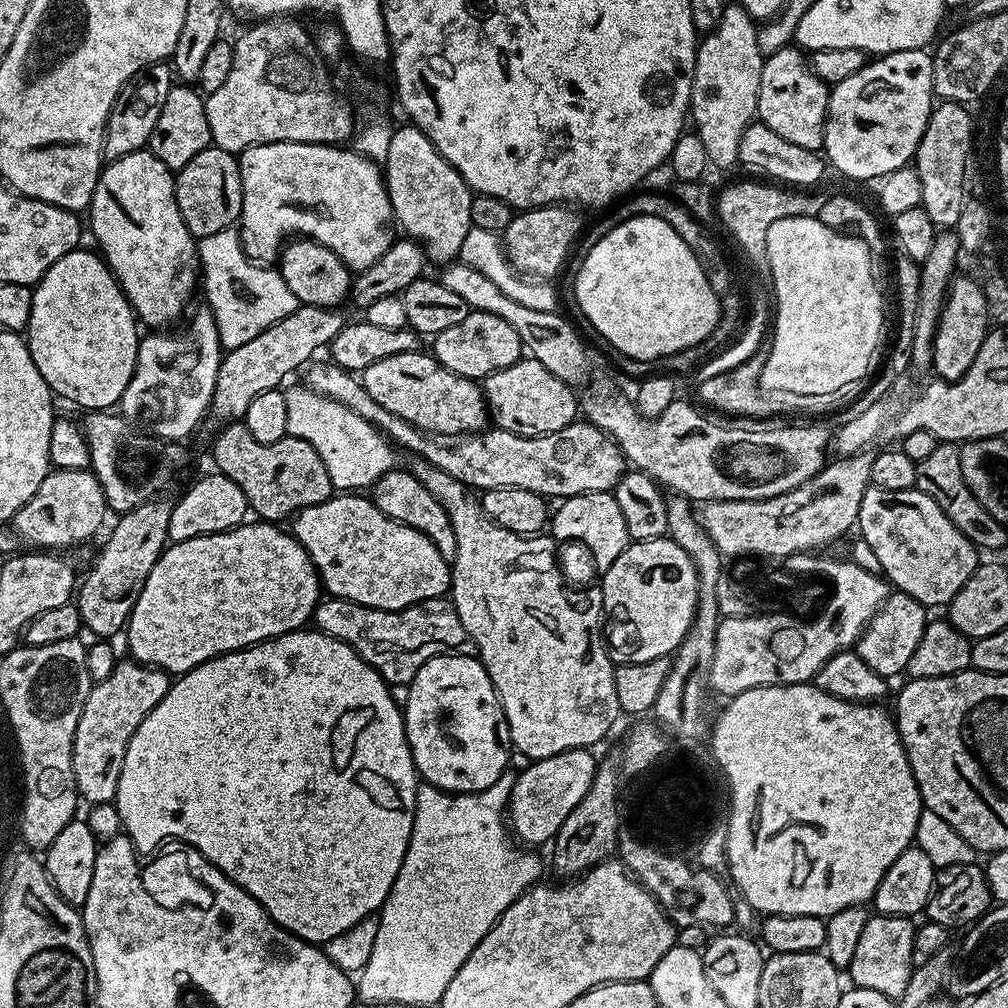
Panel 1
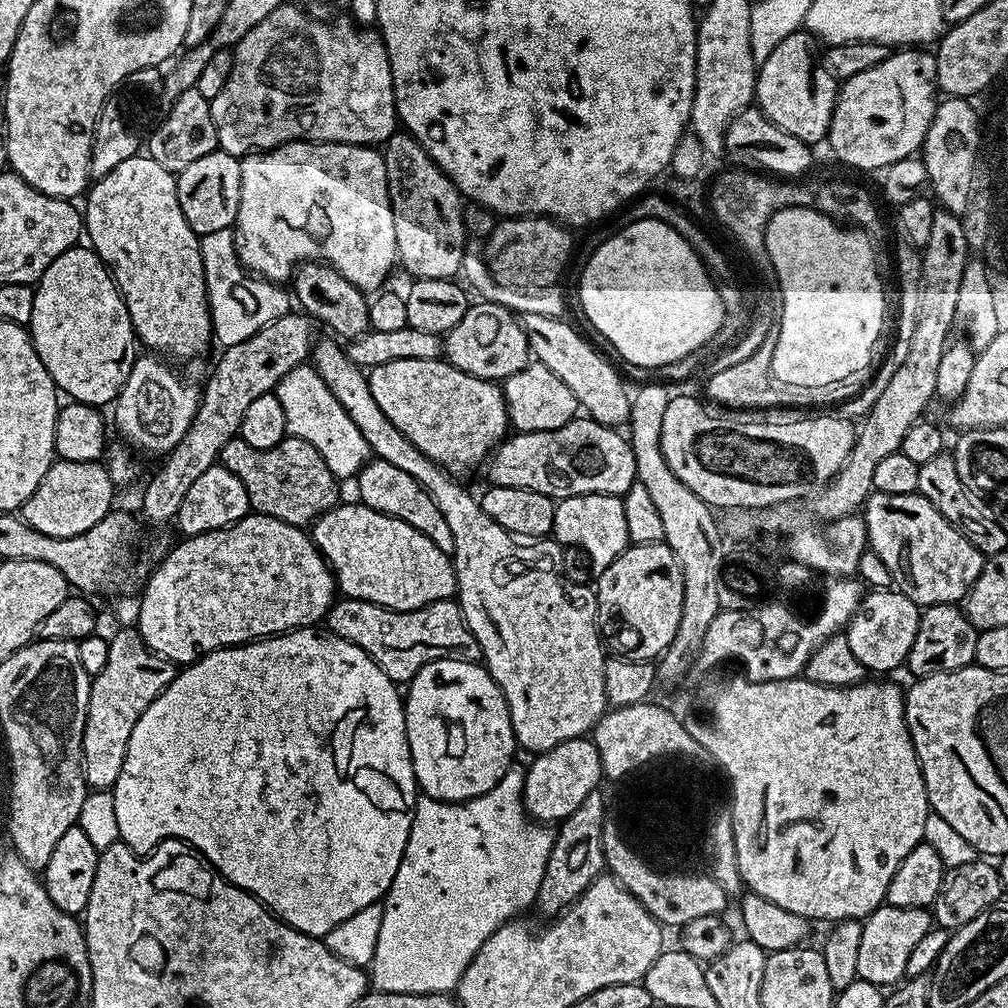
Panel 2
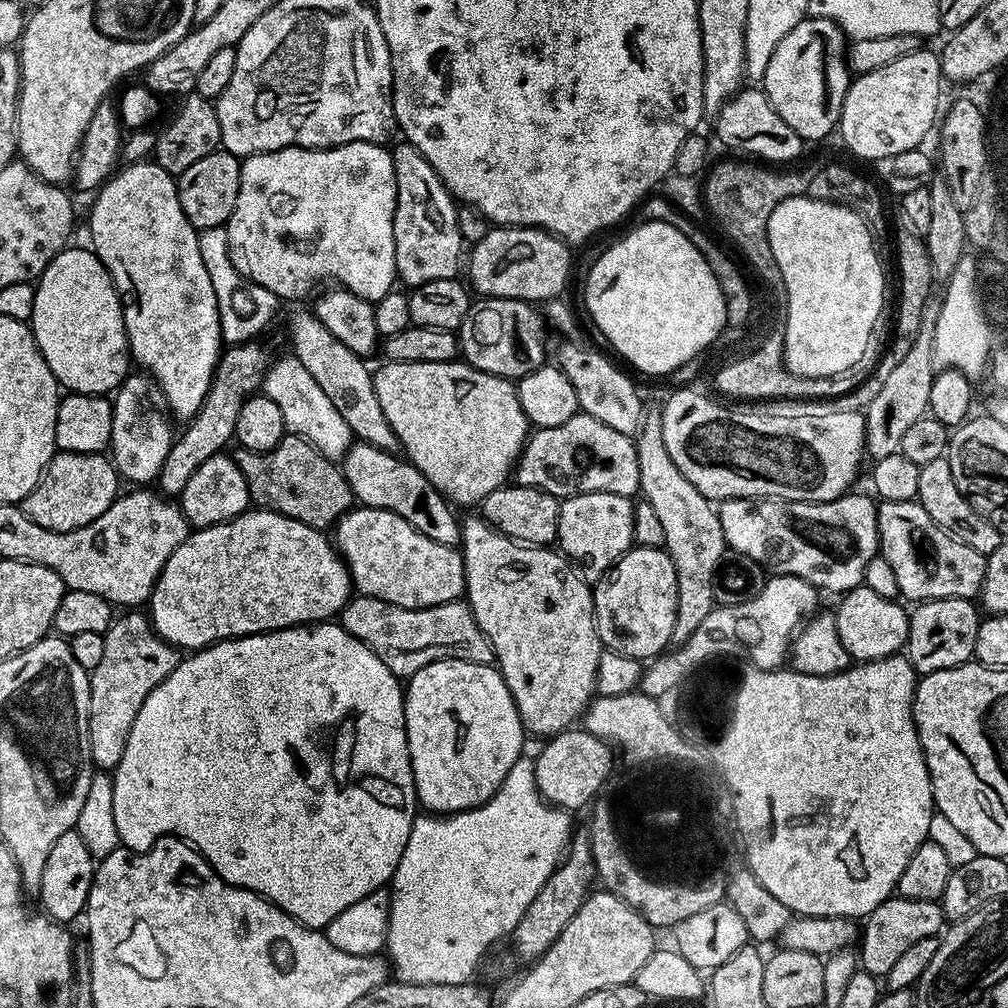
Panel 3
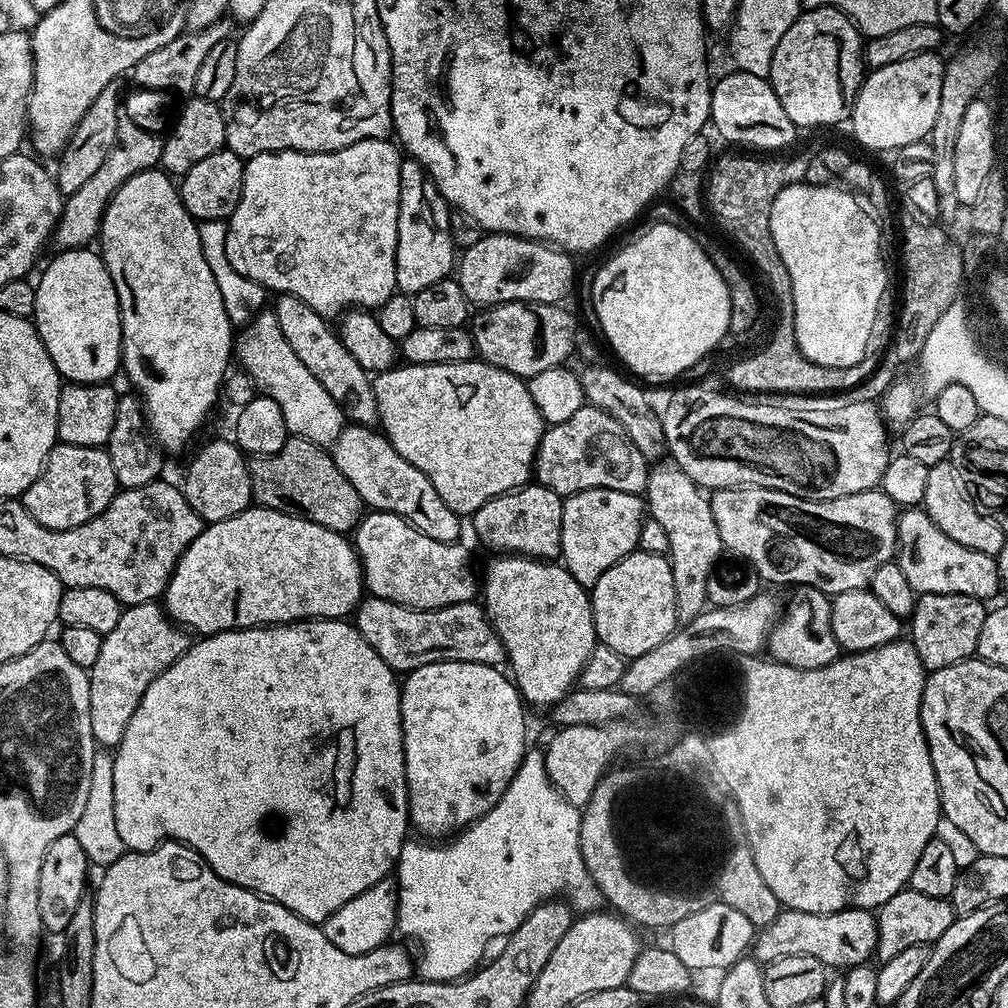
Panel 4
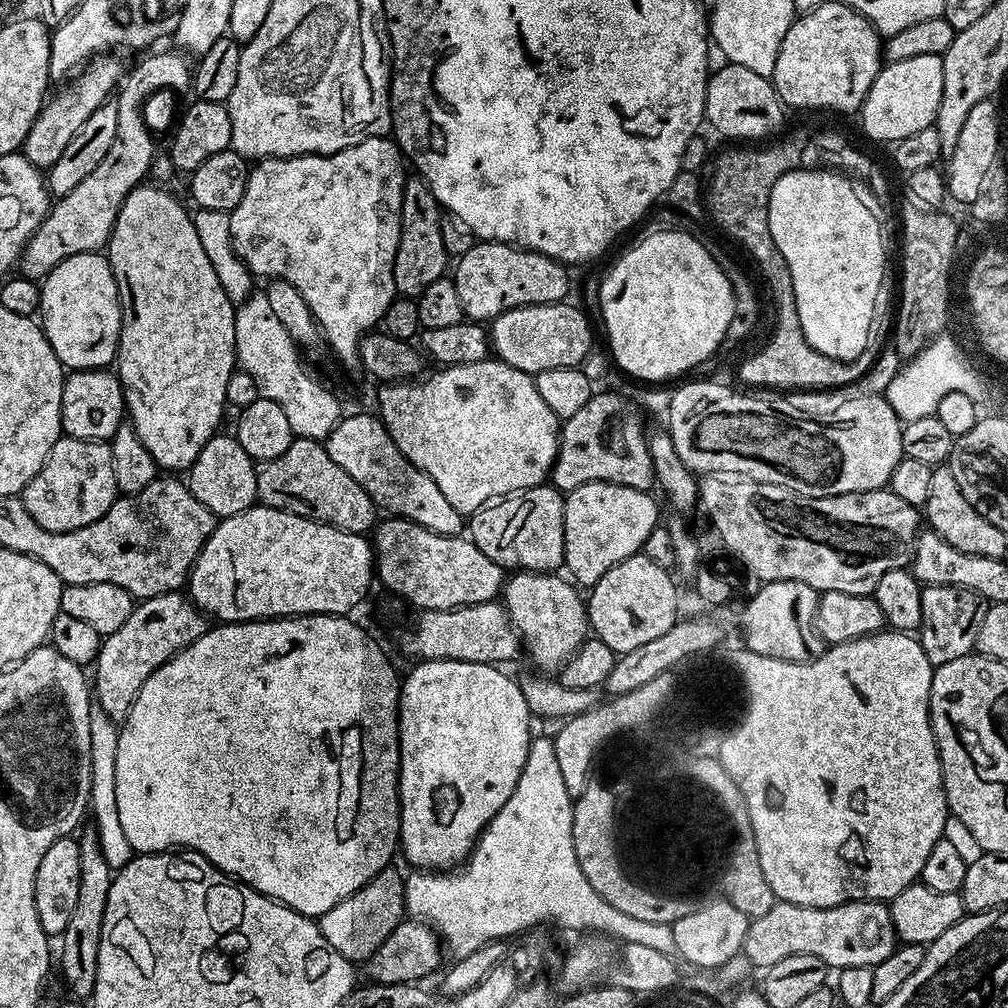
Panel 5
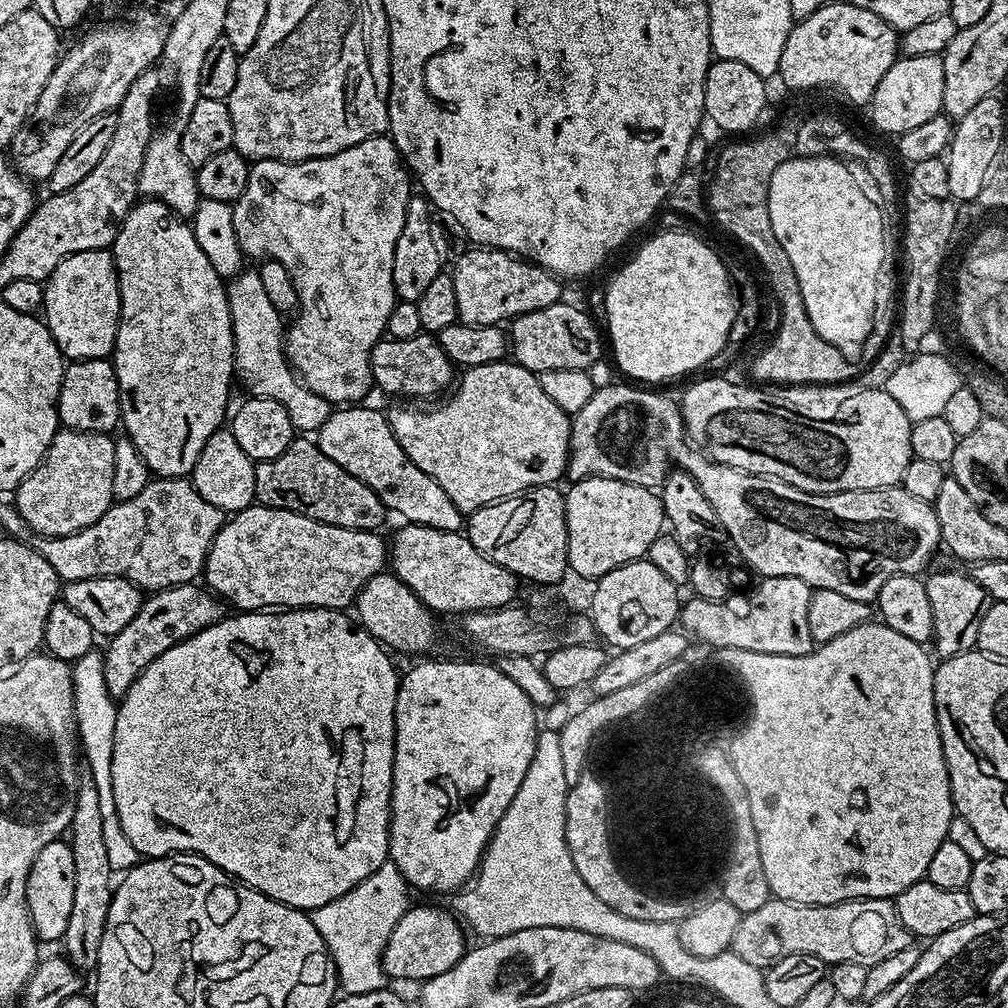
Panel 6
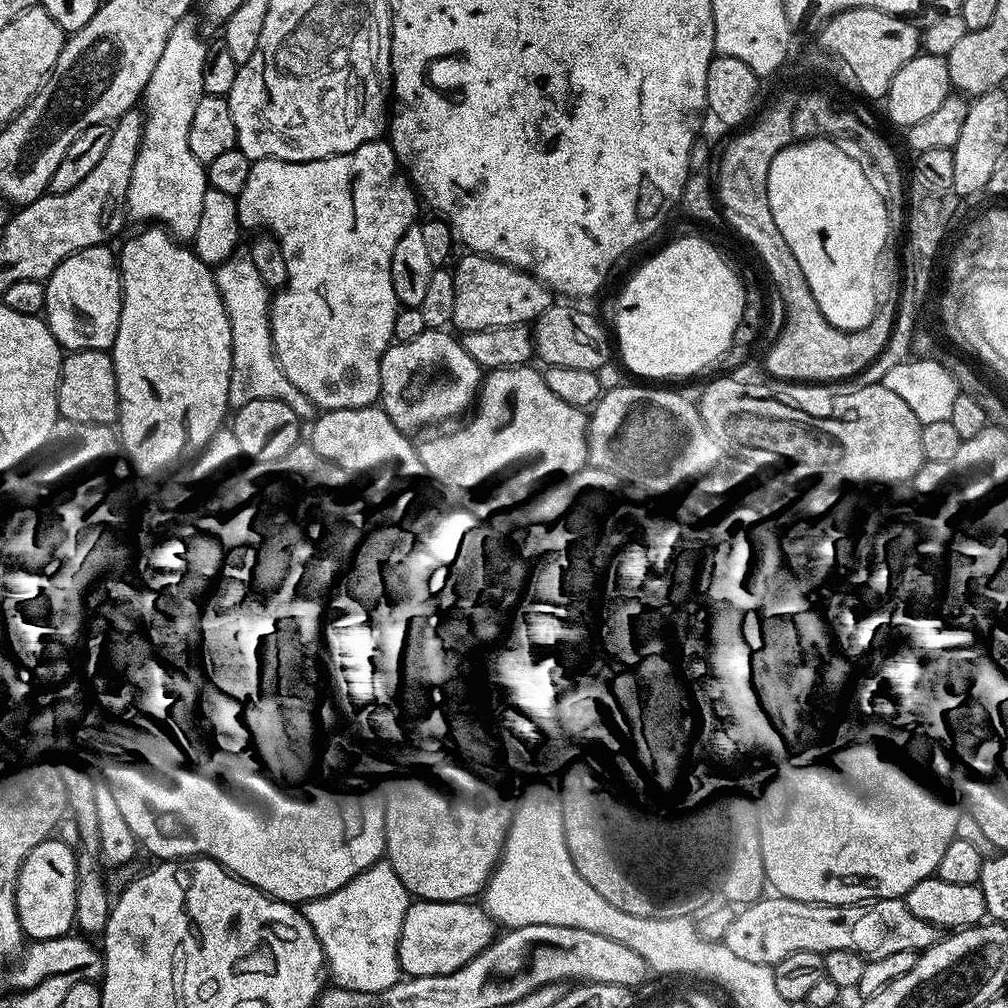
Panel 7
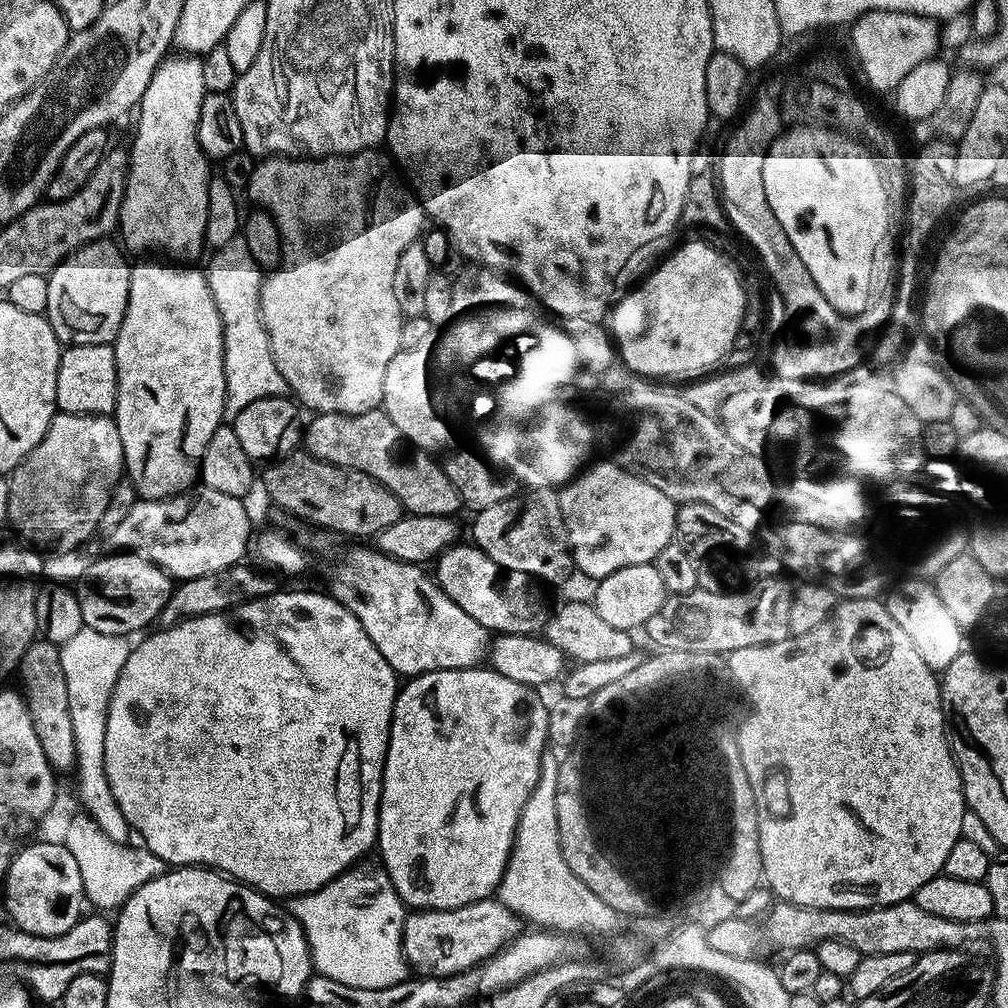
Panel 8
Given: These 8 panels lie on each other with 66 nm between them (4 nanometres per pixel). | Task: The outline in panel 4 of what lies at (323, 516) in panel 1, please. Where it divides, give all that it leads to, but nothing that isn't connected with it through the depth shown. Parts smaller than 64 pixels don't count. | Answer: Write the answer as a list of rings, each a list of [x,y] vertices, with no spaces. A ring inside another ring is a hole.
[[[369,511],[352,536],[363,566],[367,591],[392,604],[416,609],[440,609],[473,601],[480,584],[463,543],[444,543],[425,536],[400,515]]]

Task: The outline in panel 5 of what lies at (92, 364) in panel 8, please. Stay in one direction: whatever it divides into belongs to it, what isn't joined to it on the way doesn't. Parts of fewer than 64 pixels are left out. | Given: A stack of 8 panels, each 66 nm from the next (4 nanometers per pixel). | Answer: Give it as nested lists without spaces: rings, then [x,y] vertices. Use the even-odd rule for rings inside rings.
[[[77,368],[69,371],[64,377],[62,386],[62,410],[60,411],[60,431],[65,436],[79,440],[111,441],[120,424],[125,423],[124,387],[120,384],[119,375],[108,368]]]

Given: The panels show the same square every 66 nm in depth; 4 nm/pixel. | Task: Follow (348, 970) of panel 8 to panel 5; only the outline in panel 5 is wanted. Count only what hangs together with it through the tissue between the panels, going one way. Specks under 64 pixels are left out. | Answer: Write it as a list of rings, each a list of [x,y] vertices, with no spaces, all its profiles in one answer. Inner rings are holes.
[[[396,866],[382,869],[376,877],[362,890],[350,894],[334,910],[319,917],[320,932],[338,954],[342,954],[347,960],[353,962],[367,962],[368,959],[386,942],[386,938],[405,919],[406,909],[404,907],[404,882],[405,877],[400,876]]]

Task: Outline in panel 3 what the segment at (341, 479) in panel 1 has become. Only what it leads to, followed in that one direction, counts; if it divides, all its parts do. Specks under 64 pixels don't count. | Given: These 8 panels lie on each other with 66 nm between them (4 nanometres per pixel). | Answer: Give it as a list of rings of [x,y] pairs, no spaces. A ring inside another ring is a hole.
[[[286,354],[281,360],[273,359],[268,365],[268,372],[264,376],[262,385],[263,395],[276,403],[278,410],[282,410],[282,422],[291,435],[310,442],[327,460],[339,461],[348,455],[349,448],[354,443],[350,426],[346,426],[346,418],[338,414],[334,402],[326,398],[326,393],[314,382],[302,363],[293,354]]]

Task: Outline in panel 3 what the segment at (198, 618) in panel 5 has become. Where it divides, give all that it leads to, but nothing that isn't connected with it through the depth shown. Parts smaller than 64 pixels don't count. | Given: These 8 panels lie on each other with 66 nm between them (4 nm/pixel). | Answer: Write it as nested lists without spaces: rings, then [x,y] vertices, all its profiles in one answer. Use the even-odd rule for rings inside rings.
[[[128,610],[117,615],[104,633],[106,647],[98,666],[89,675],[90,706],[88,733],[93,765],[114,770],[122,762],[132,724],[146,698],[167,676],[174,674],[182,659],[181,649],[168,644],[152,629],[152,621],[143,611]]]

